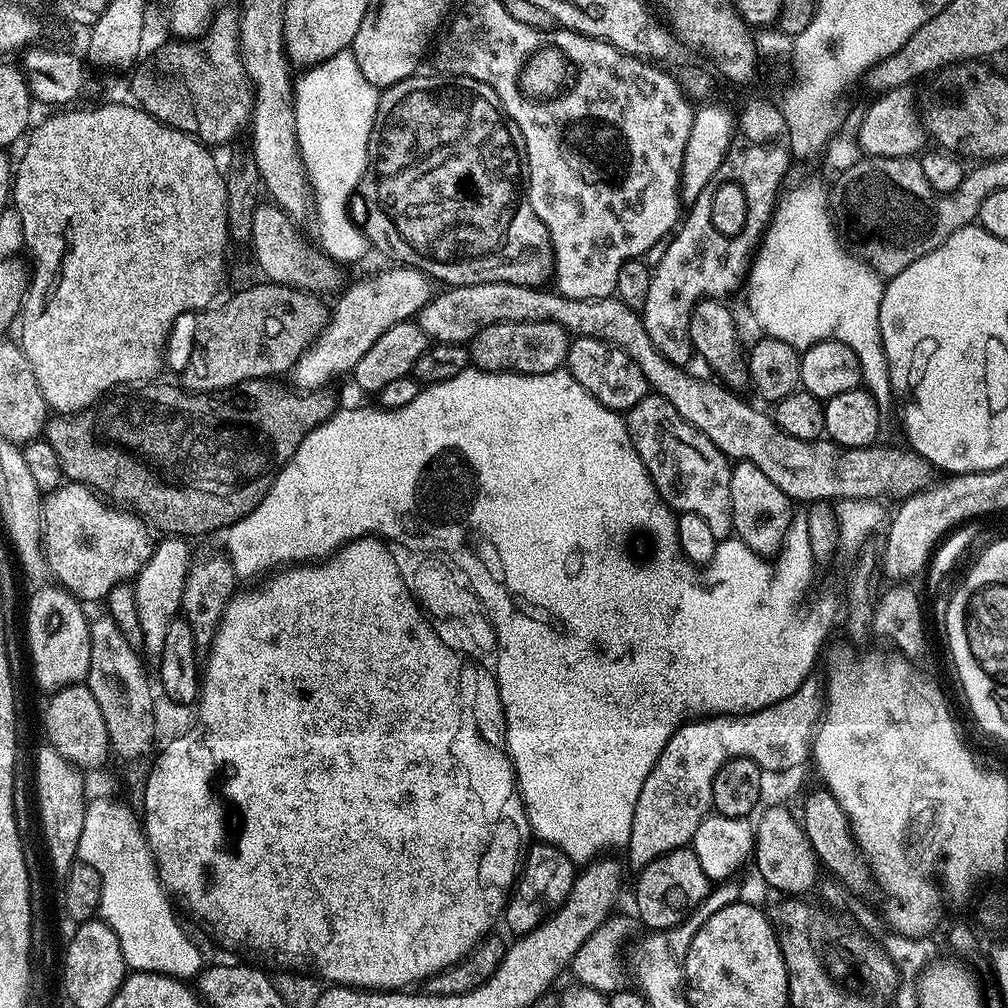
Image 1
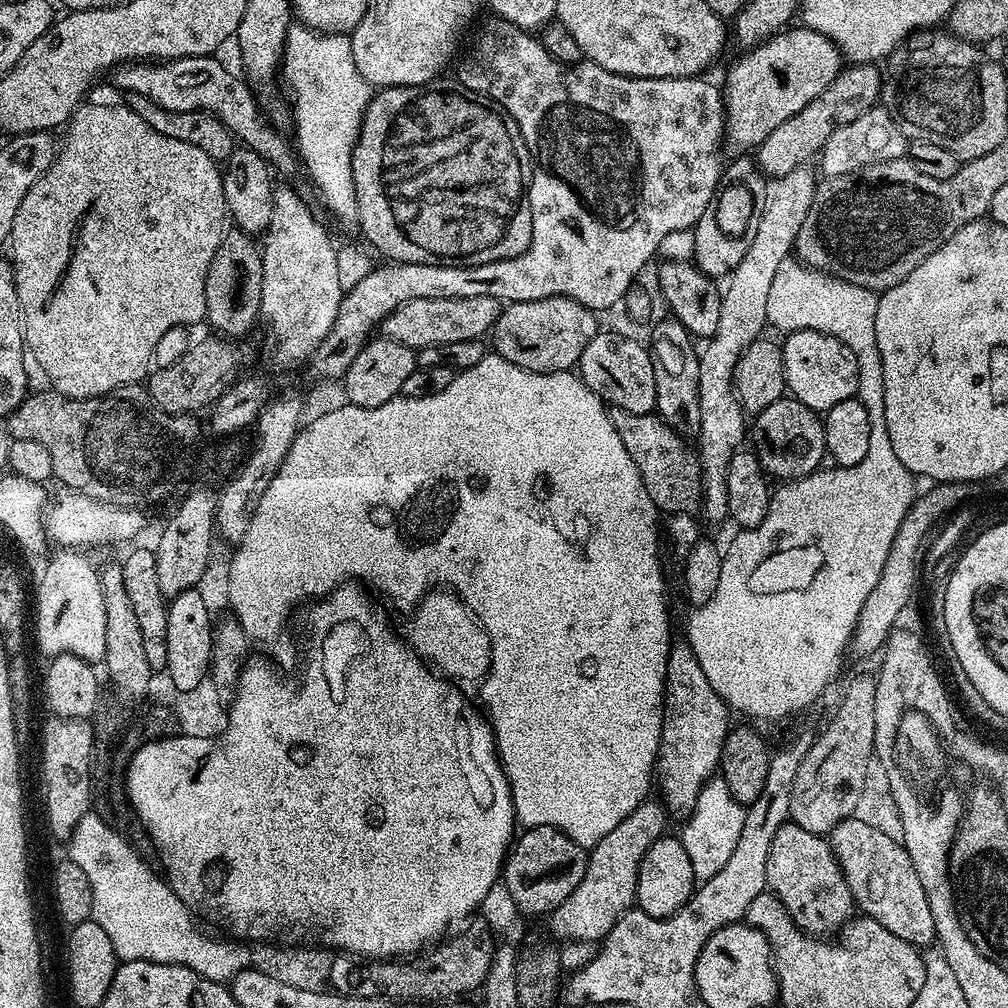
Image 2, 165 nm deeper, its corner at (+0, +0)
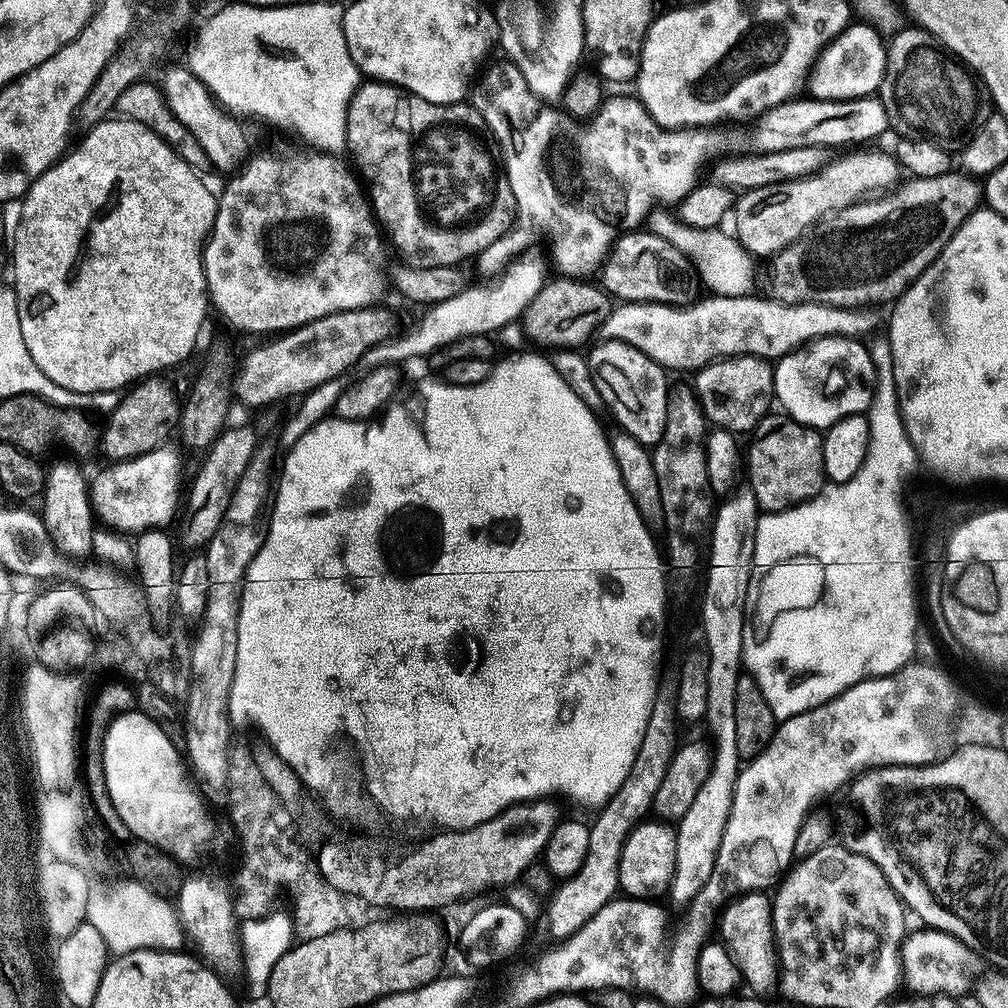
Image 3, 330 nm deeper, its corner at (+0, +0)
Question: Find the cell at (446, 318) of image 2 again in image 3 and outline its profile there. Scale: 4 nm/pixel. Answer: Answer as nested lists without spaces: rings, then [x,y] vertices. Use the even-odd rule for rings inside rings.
[[[369,306],[367,308],[355,308],[349,312],[335,312],[326,318],[318,318],[314,322],[304,324],[300,328],[293,328],[283,334],[277,335],[269,344],[264,344],[261,348],[256,348],[244,360],[244,365],[239,365],[238,375],[234,380],[234,392],[248,408],[264,408],[267,404],[272,404],[275,400],[284,400],[287,396],[303,397],[305,393],[311,391],[324,382],[332,378],[338,378],[348,368],[353,368],[370,350],[370,346],[378,346],[384,340],[391,340],[397,335],[396,320],[381,306]]]

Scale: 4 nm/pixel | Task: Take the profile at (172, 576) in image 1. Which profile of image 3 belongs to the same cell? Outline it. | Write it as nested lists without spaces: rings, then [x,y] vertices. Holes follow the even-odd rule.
[[[227,427],[205,453],[206,460],[201,464],[184,502],[182,520],[182,540],[188,546],[205,547],[210,538],[217,532],[225,517],[232,491],[237,482],[251,467],[250,460],[256,450],[256,434],[246,427]]]

